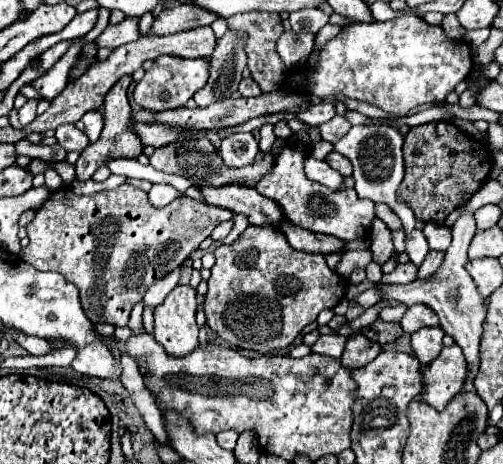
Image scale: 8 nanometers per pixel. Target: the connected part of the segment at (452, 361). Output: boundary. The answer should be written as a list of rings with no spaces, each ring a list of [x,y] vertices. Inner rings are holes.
[[[457,344],[443,348],[441,354],[423,368],[423,402],[433,406],[435,410],[443,410],[445,404],[461,392],[465,384],[465,374],[469,374],[469,366],[465,366],[465,356]]]

